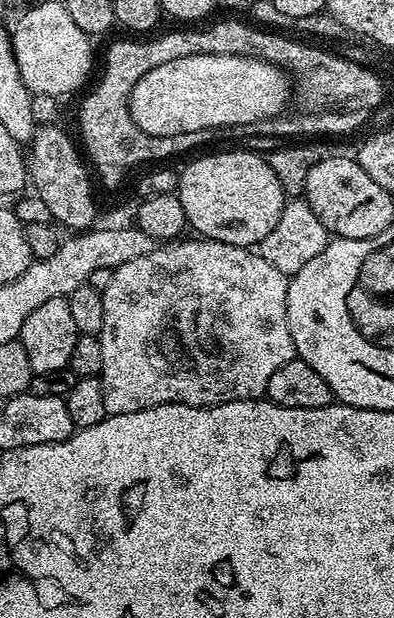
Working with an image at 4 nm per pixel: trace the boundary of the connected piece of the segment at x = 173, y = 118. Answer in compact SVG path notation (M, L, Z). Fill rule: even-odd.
M193 53L172 63L160 63L132 87L130 114L148 135L175 137L205 128L229 130L230 125L266 121L286 108L292 96L292 81L286 70L260 57Z

